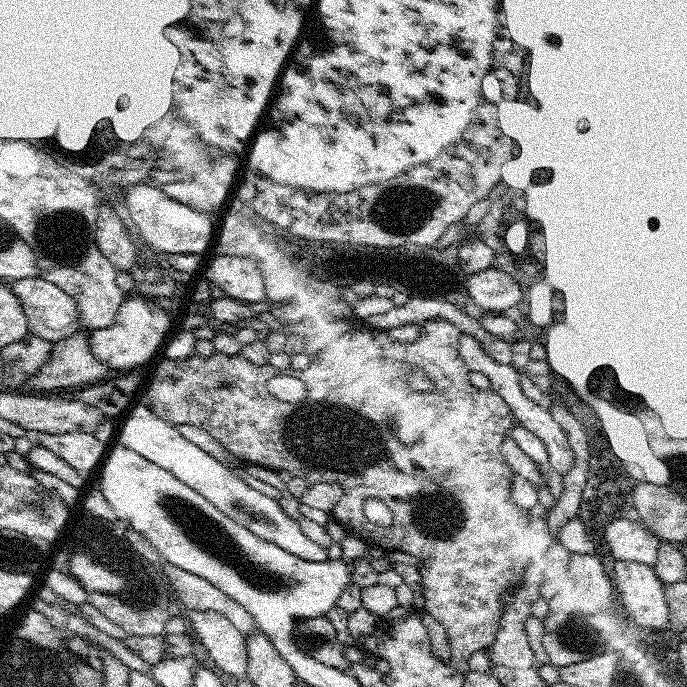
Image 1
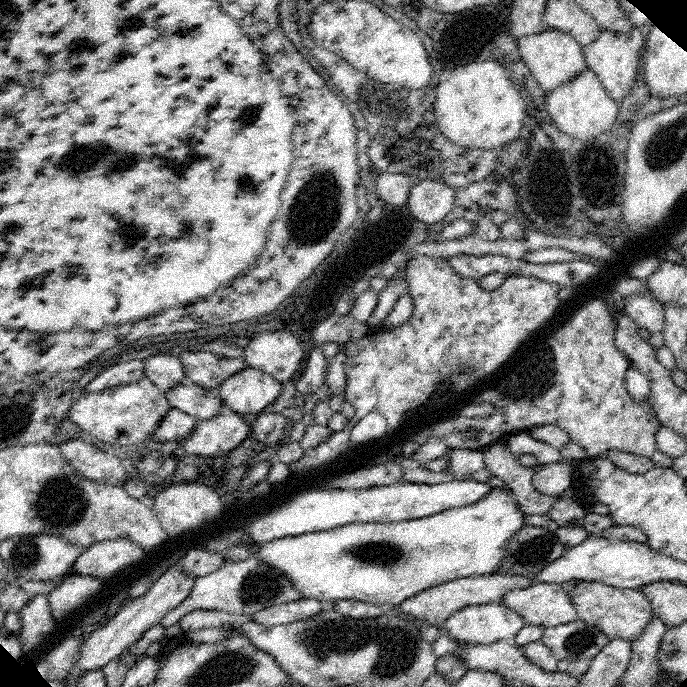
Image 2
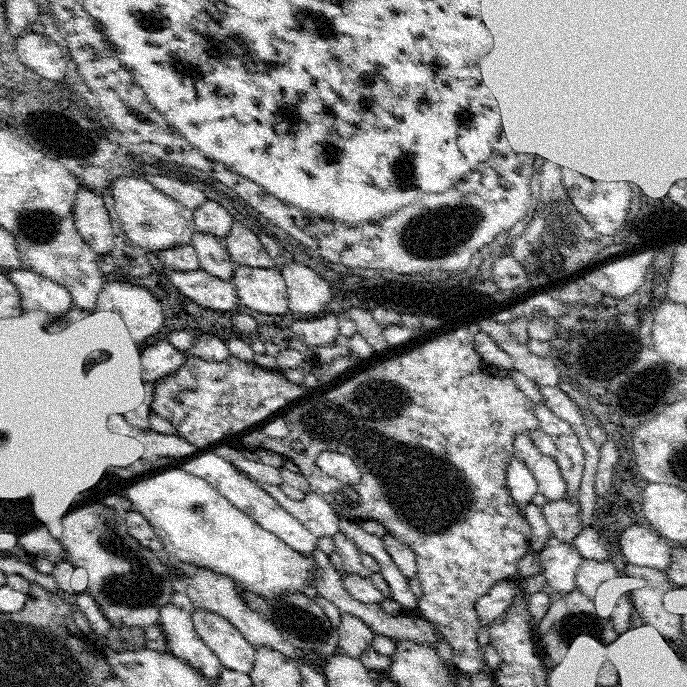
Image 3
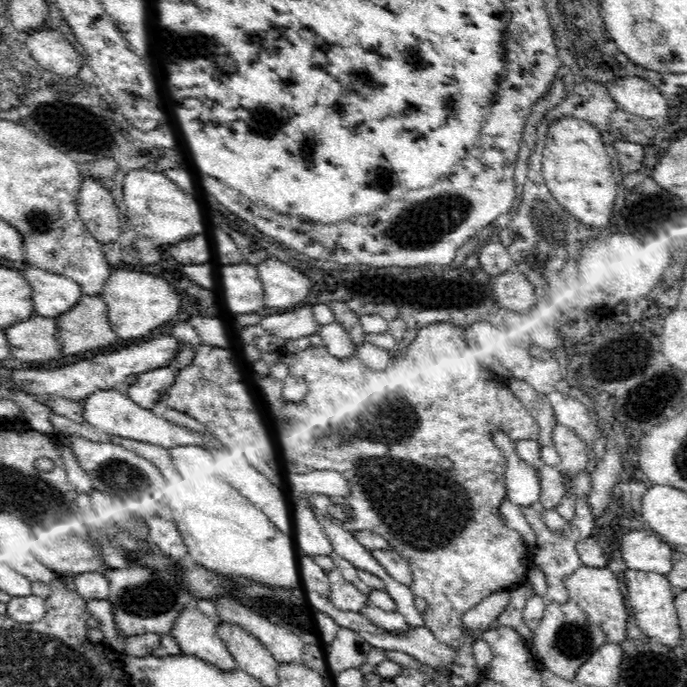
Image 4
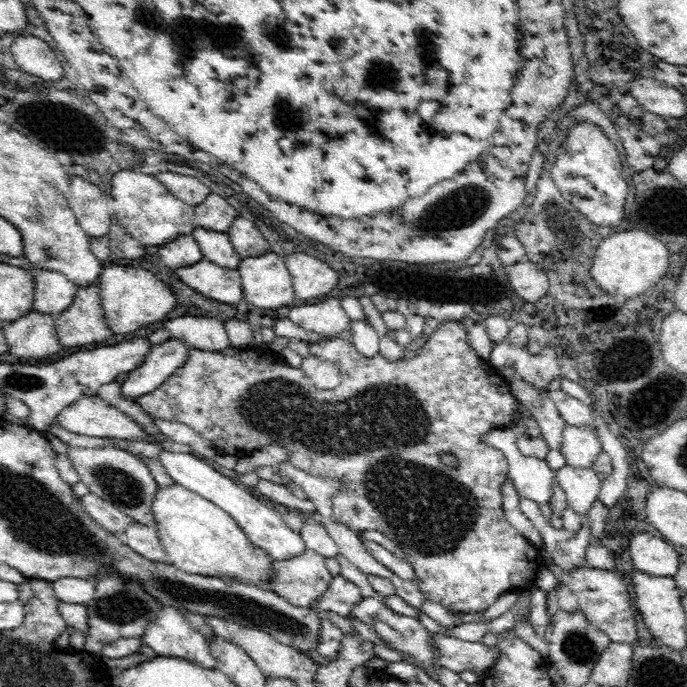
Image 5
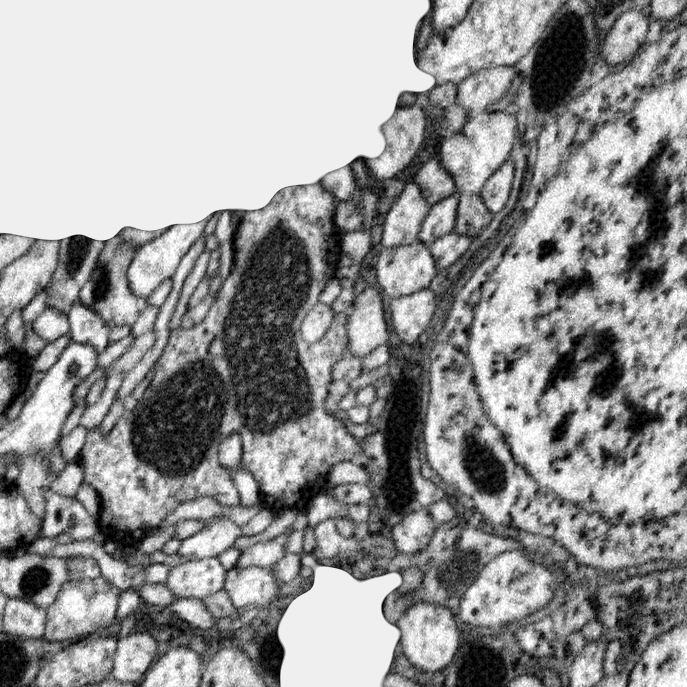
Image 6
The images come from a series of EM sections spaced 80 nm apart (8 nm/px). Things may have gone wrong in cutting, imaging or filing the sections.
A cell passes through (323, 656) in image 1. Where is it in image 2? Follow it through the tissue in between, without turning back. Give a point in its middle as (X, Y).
(530, 550)

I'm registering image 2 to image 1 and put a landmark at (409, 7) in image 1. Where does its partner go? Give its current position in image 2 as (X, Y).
(160, 72)

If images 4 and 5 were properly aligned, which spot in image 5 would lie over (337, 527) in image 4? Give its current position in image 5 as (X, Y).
(346, 527)

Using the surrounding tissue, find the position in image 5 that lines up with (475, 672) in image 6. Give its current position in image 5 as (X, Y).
(672, 213)

